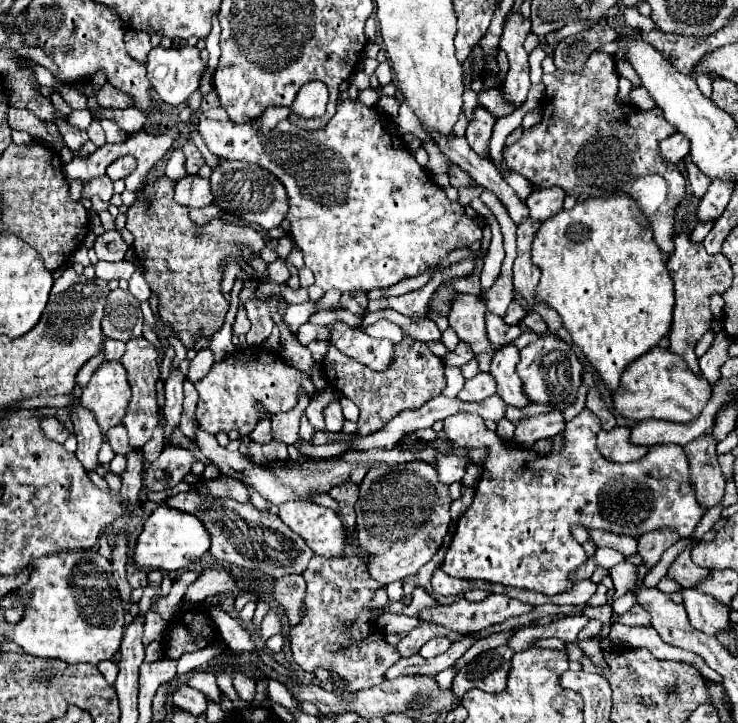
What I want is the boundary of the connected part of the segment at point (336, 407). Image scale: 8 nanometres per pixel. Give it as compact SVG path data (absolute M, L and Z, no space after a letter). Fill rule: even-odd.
M334 401L326 407L326 413L324 413L324 419L326 419L326 429L332 431L332 433L338 433L342 431L342 423L344 423L344 415L342 415L342 409L340 409L340 403Z

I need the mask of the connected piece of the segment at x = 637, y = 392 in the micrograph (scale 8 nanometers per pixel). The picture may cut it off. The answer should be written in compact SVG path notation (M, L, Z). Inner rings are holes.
M654 347L630 363L622 373L620 387L614 393L614 407L630 421L662 419L674 423L690 423L702 413L706 401L710 401L710 395L712 383L708 383L704 375L692 373L686 361L668 349Z

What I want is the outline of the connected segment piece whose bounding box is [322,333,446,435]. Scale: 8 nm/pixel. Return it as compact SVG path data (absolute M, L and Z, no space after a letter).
M406 333L400 343L394 343L394 359L390 367L378 373L366 365L360 365L356 359L340 353L332 345L332 341L328 341L328 353L322 361L322 373L330 389L348 397L362 409L358 419L358 425L362 425L362 435L380 429L390 417L394 417L402 409L416 409L424 405L430 397L440 395L440 391L446 387L444 361L432 355L426 343L414 341Z

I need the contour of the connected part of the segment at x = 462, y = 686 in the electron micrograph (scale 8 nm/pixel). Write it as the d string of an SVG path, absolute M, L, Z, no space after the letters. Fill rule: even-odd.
M506 645L484 651L472 663L468 663L456 673L452 681L452 693L456 697L462 697L468 689L474 689L474 687L488 693L502 691L506 687L512 655L514 651Z

